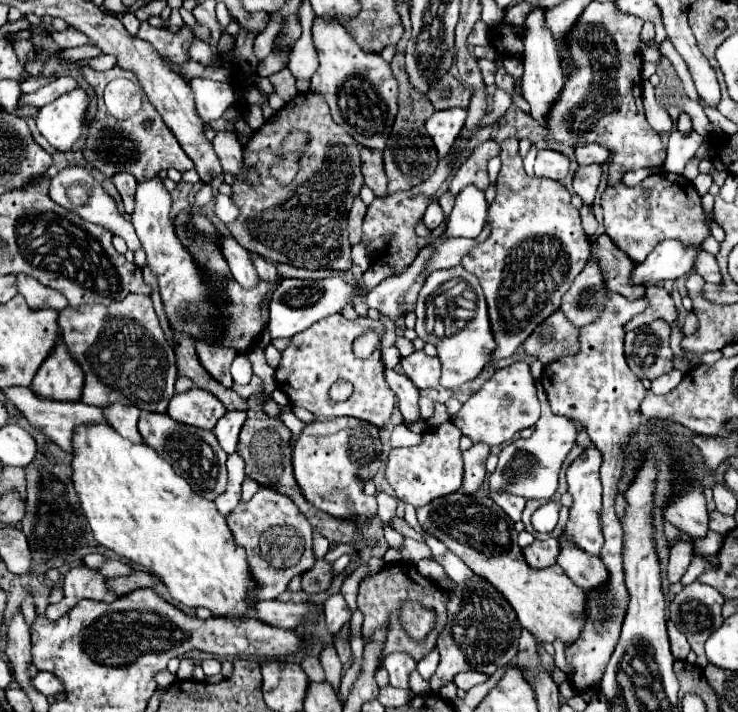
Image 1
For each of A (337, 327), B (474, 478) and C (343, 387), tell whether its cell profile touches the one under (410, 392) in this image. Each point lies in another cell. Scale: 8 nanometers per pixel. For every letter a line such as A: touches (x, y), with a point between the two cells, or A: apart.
A: touches (389, 385)
B: apart
C: apart

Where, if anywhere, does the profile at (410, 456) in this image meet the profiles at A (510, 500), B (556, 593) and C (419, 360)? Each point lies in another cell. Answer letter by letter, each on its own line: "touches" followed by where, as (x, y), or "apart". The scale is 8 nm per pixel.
A: apart
B: touches (437, 499)
C: apart

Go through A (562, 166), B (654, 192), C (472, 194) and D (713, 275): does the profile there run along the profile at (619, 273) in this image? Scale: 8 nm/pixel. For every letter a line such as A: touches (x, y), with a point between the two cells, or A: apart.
A: apart
B: touches (621, 248)
C: apart
D: apart

